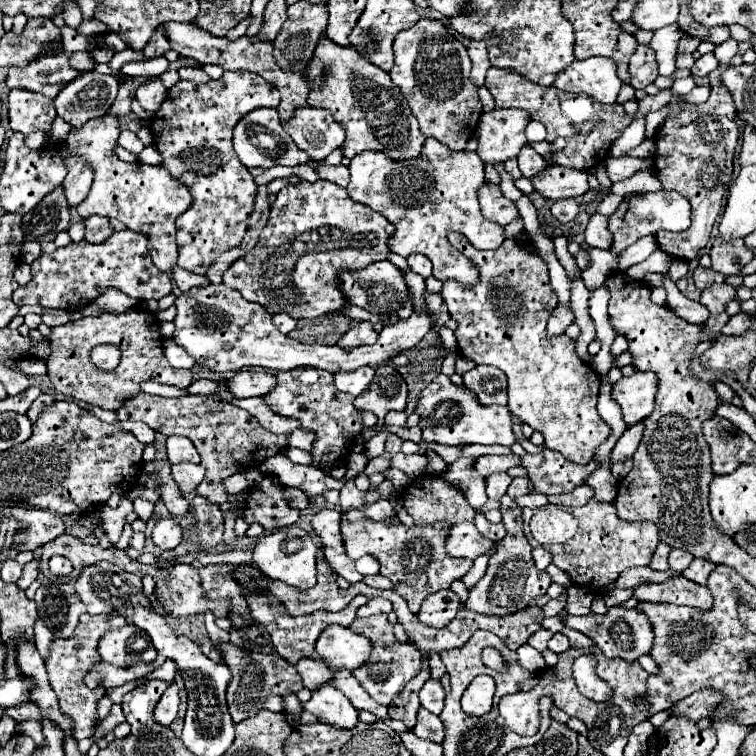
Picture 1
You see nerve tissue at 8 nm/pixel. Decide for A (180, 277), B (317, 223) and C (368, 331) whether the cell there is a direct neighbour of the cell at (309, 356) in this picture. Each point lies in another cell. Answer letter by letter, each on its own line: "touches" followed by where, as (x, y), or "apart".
A: touches (197, 286)
B: touches (247, 299)
C: touches (358, 345)

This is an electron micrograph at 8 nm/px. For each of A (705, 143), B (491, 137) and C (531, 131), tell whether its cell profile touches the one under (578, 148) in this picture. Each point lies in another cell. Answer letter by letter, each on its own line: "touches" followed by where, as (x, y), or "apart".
A: apart
B: touches (515, 108)
C: touches (542, 125)

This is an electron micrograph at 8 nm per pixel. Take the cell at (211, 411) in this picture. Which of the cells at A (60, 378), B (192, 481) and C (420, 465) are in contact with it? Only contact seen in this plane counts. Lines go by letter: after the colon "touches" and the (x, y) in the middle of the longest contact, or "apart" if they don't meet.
A: touches (128, 399)
B: touches (202, 478)
C: apart

